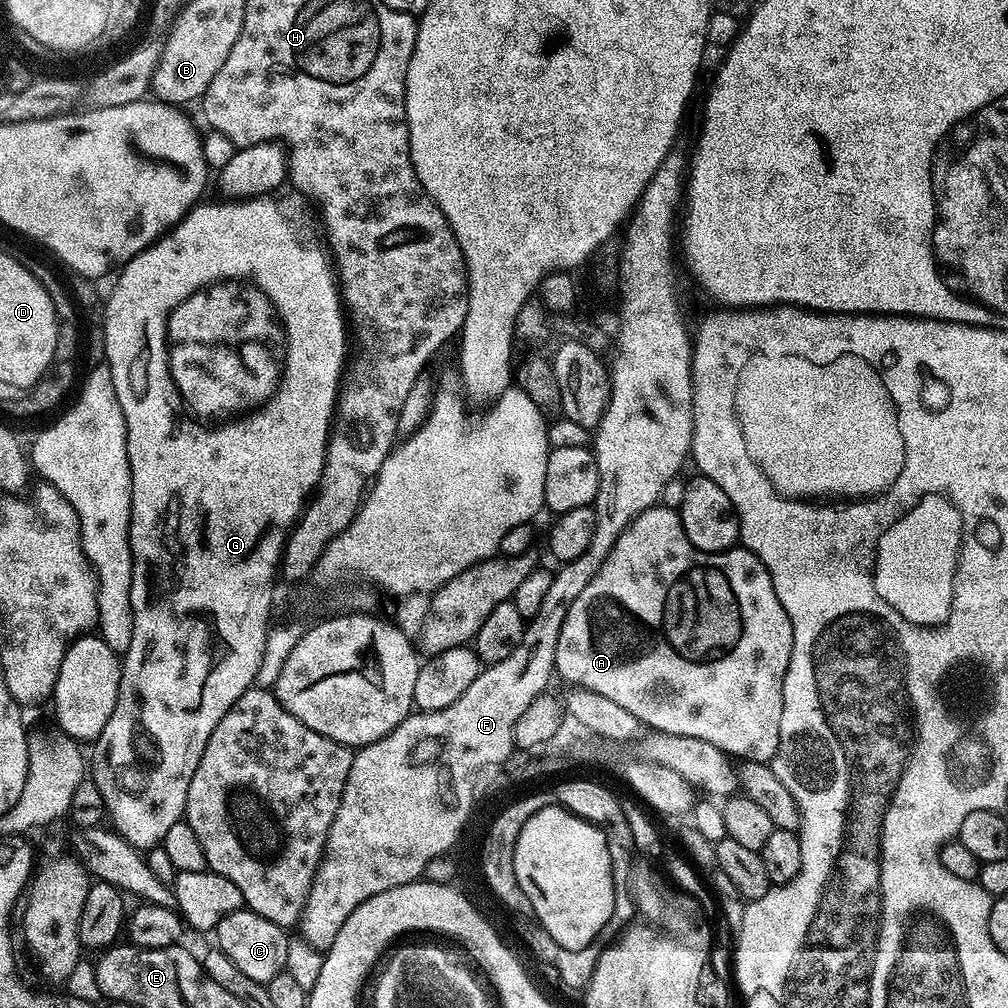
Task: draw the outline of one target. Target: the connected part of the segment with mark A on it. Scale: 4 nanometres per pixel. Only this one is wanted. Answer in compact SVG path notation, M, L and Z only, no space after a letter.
M657 506L647 508L638 518L629 522L627 528L620 533L618 542L606 554L598 574L590 578L590 586L574 598L574 606L566 614L566 622L562 622L562 634L558 634L558 650L556 651L556 672L572 686L589 688L604 697L618 702L640 720L641 725L649 729L678 734L686 738L702 738L702 742L710 742L710 746L718 746L718 750L729 757L740 756L741 761L757 760L769 763L776 756L780 723L782 722L782 706L784 705L784 679L790 666L792 653L792 623L782 610L782 602L778 602L778 594L774 594L774 582L770 578L768 568L760 557L749 552L743 546L727 548L725 552L703 552L698 550L686 538L686 530L680 521L680 513L674 508Z

